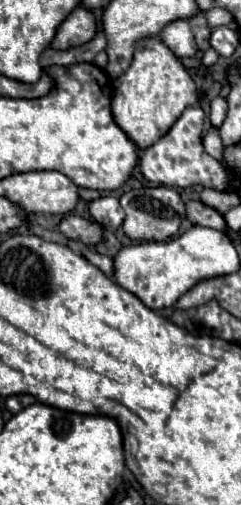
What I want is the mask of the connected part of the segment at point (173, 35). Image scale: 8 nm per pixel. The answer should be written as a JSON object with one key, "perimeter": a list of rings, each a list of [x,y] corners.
{"perimeter":[[[178,19],[178,21],[172,21],[170,25],[166,25],[164,31],[160,33],[160,39],[178,59],[194,57],[198,51],[190,25],[184,19]]]}

